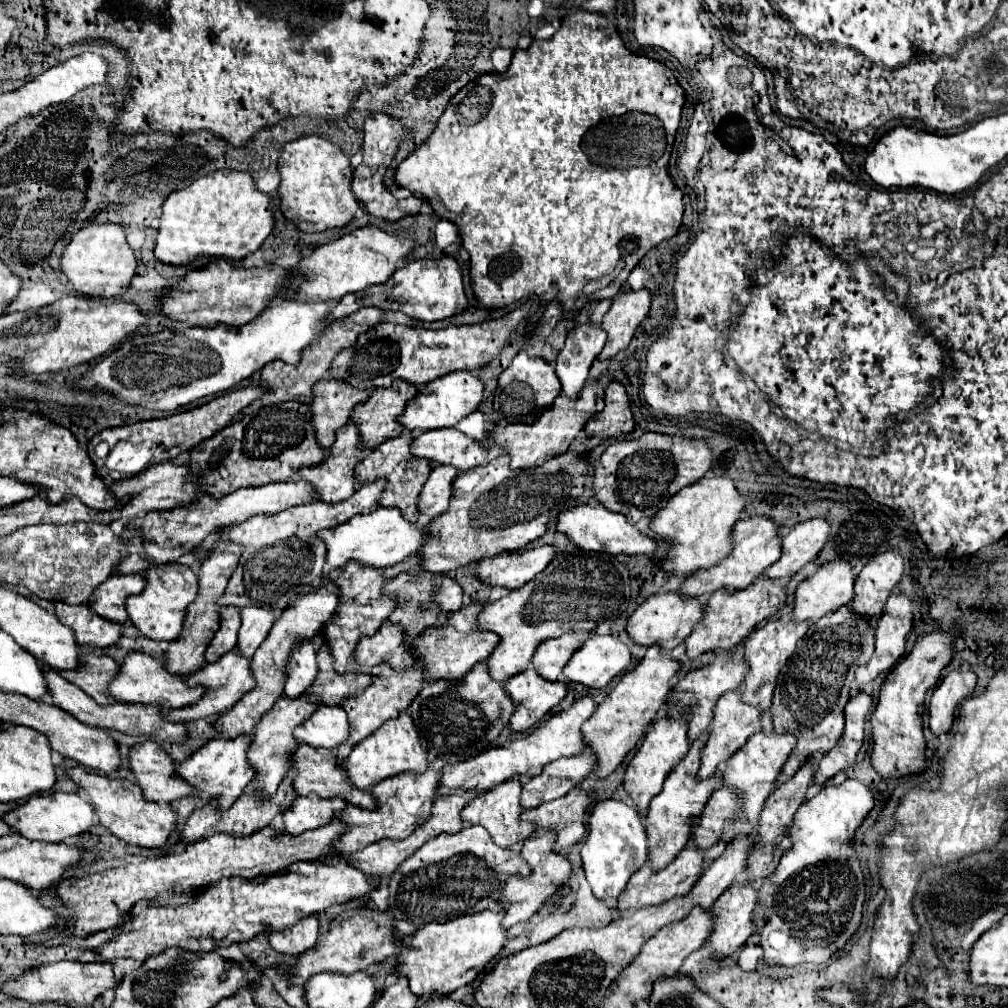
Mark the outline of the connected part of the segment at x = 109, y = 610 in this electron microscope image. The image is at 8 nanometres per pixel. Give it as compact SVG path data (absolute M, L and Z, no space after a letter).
M119 574L119 576L109 576L95 592L89 596L87 606L93 608L95 614L123 624L127 620L125 612L125 598L131 594L139 594L143 590L143 576L139 574Z

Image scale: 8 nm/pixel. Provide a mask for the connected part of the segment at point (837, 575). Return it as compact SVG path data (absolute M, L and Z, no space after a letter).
M835 560L829 564L823 564L811 578L805 578L797 590L795 590L795 602L793 602L793 620L817 620L829 612L839 610L841 606L847 606L853 598L853 584L855 576L851 572L851 566L843 560Z

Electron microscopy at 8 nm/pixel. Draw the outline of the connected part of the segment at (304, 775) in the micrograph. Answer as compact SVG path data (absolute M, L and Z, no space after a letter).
M299 742L299 746L291 752L291 768L297 770L297 776L293 778L293 788L297 796L307 796L309 792L319 794L321 798L343 798L347 804L359 806L359 808L375 808L375 800L369 792L363 792L359 788L355 788L355 784L351 784L345 768L335 764L335 752L331 750L323 750L323 748L311 748L303 742Z

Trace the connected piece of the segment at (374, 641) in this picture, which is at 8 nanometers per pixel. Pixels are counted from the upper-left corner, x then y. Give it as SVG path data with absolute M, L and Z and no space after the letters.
M385 622L373 636L361 636L355 652L355 664L363 670L387 662L391 668L411 668L413 656L403 644L403 632L397 624Z

